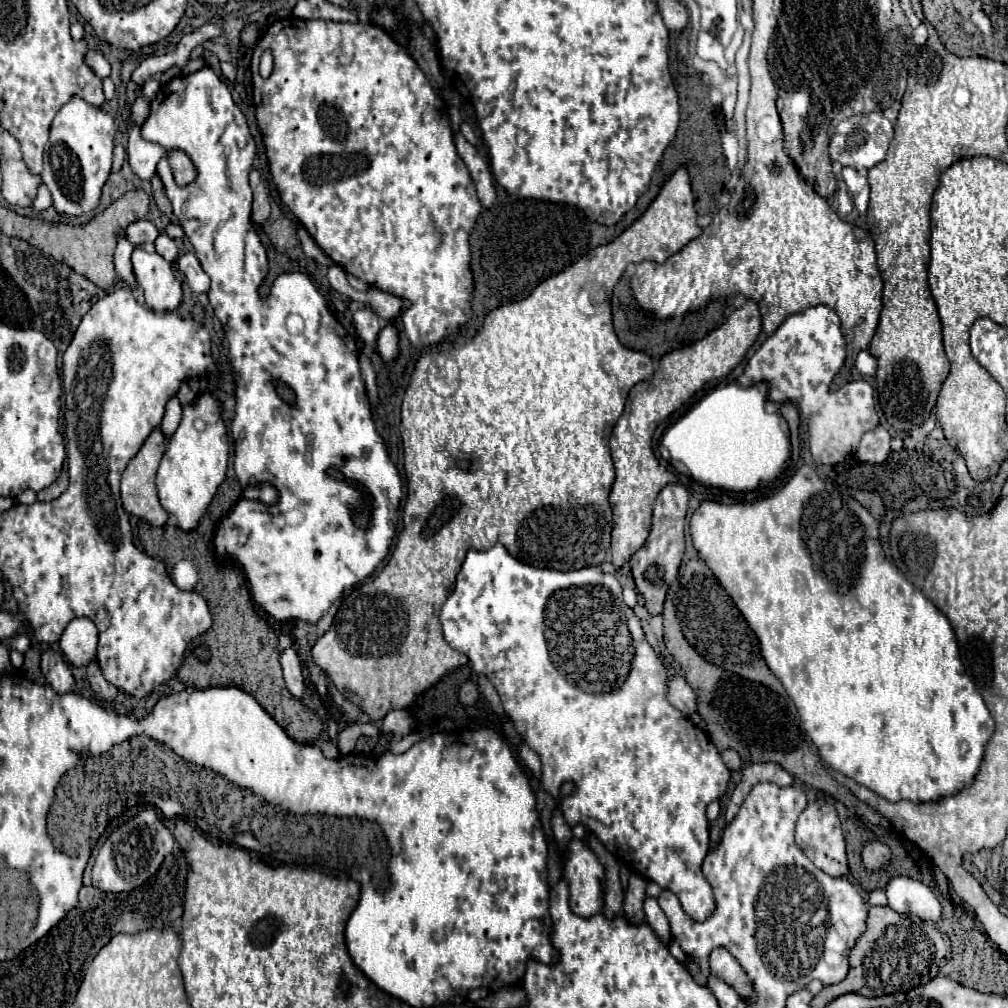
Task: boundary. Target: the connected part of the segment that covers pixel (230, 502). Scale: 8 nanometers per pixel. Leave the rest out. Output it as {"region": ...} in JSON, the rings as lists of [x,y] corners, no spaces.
{"region":[[[226,479],[216,497],[212,499],[206,517],[200,521],[200,525],[184,533],[176,527],[174,521],[168,521],[164,527],[152,527],[148,523],[142,523],[138,529],[140,549],[166,565],[168,573],[174,569],[174,565],[182,559],[188,559],[194,563],[198,571],[198,585],[196,591],[208,601],[210,613],[212,613],[212,629],[204,635],[192,639],[188,645],[188,651],[184,653],[184,663],[178,669],[178,679],[194,689],[208,689],[208,687],[238,687],[252,695],[260,707],[272,715],[272,719],[288,733],[290,739],[296,743],[314,743],[320,739],[322,733],[322,721],[320,717],[308,709],[304,703],[294,699],[288,689],[284,687],[282,671],[280,671],[280,651],[278,651],[278,639],[272,627],[262,621],[252,607],[250,591],[246,587],[246,579],[238,569],[224,567],[212,557],[212,539],[214,531],[218,527],[218,521],[232,511],[234,503],[240,499],[242,487],[238,481]]]}

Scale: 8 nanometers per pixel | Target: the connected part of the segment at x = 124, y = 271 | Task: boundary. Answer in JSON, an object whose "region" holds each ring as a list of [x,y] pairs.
{"region":[[[120,237],[116,251],[114,251],[114,265],[116,265],[116,273],[120,275],[120,279],[124,279],[128,285],[136,285],[134,273],[132,273],[132,263],[130,263],[130,255],[134,251],[134,243],[128,241],[128,237]]]}

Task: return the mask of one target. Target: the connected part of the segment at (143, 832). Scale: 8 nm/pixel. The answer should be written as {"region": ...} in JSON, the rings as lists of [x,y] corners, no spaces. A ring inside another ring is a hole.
{"region":[[[148,807],[136,817],[132,817],[126,825],[118,827],[106,843],[100,847],[100,853],[96,857],[94,869],[92,869],[92,881],[94,885],[104,893],[124,893],[140,887],[148,881],[158,869],[160,863],[166,859],[166,855],[172,853],[176,841],[170,833],[170,829],[164,825],[162,815]]]}

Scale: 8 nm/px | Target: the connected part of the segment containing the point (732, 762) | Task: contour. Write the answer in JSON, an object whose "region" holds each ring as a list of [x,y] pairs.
{"region":[[[726,749],[726,751],[722,753],[722,761],[726,763],[726,767],[728,767],[730,771],[738,771],[738,769],[742,767],[740,755],[738,755],[736,751],[732,751],[732,749]]]}

